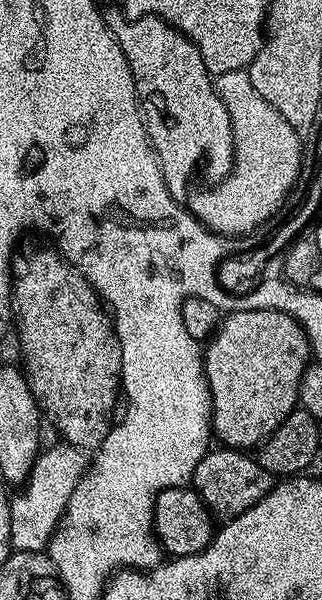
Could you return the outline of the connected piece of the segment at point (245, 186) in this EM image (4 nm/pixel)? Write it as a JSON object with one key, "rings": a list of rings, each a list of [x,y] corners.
{"rings":[[[247,68],[242,73],[242,175],[230,176],[226,185],[214,193],[198,194],[192,198],[188,203],[190,212],[211,234],[224,234],[234,227],[241,227],[248,235],[253,234],[254,228],[257,225],[258,228],[265,226],[277,214],[274,212],[283,208],[286,198],[290,196],[290,189],[301,170],[303,144],[299,130],[293,129],[286,122],[286,117],[272,108],[260,95],[260,91],[256,91],[256,87],[252,87],[250,70]]]}

